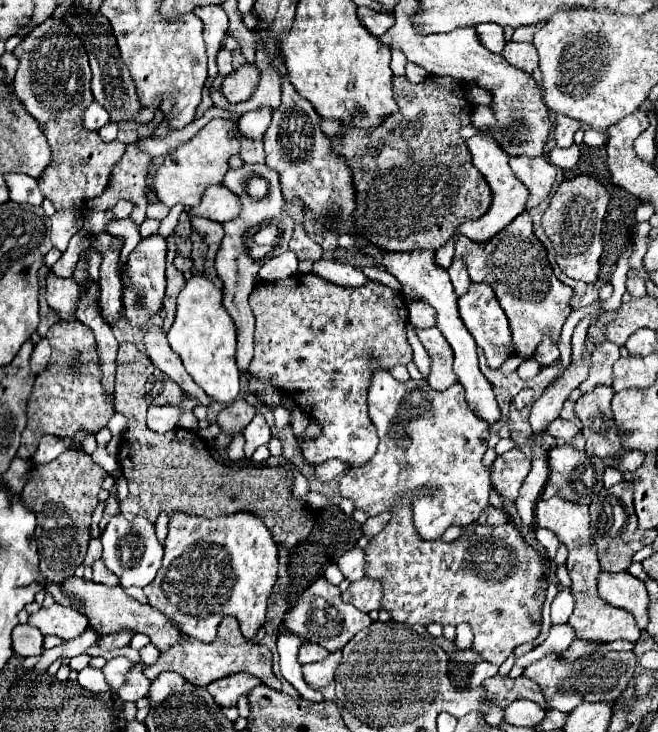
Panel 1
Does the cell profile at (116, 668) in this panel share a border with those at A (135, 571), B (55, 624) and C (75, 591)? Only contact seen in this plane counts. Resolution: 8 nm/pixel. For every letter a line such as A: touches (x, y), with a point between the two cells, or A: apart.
A: apart
B: apart
C: apart

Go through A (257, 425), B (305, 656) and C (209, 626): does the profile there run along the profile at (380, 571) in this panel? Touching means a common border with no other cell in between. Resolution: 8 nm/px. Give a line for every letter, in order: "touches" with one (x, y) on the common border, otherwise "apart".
A: apart
B: apart
C: apart

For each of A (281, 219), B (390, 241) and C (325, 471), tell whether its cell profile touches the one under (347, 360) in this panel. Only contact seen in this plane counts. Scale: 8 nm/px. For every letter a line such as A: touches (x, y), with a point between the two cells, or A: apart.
A: touches (254, 327)
B: apart
C: touches (333, 459)

